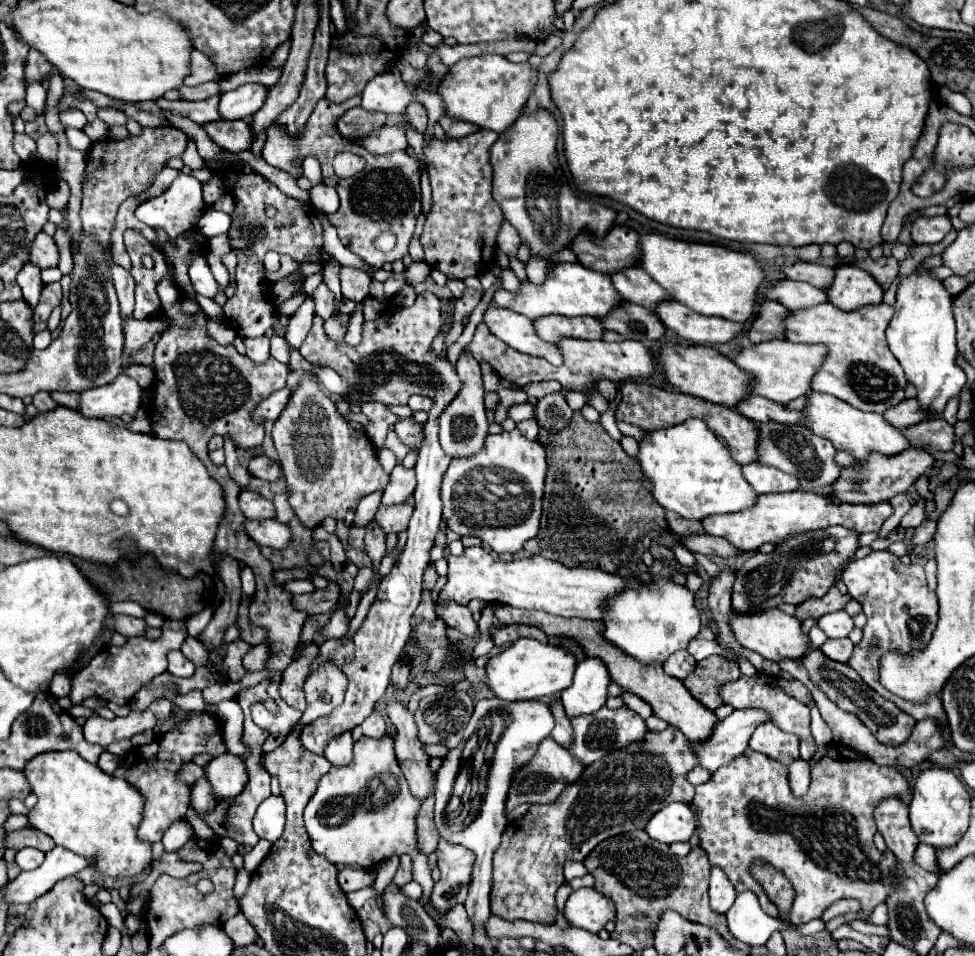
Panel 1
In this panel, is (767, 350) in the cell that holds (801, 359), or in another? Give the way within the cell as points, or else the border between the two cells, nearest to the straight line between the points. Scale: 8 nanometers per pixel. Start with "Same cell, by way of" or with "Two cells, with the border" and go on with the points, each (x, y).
Same cell, by way of (775, 351)

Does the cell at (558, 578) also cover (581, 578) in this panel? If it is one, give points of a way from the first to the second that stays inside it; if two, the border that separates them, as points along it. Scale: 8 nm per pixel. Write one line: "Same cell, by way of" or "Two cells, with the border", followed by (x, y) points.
Same cell, by way of (570, 578)

